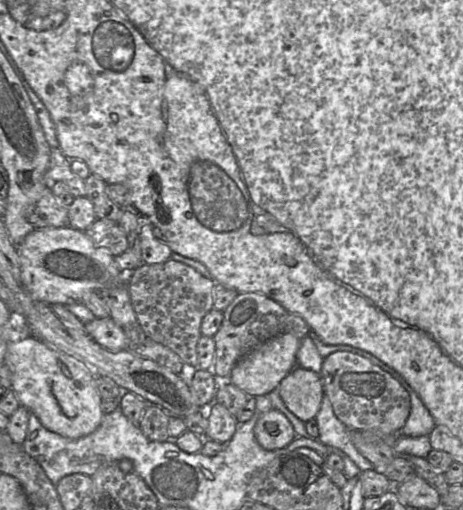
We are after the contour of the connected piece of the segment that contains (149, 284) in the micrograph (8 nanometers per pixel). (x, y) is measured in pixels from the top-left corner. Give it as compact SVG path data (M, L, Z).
M169 259L159 264L142 264L126 275L126 285L136 318L144 333L153 341L175 352L185 365L198 369L197 343L203 317L213 309L215 281L199 274L194 268Z

